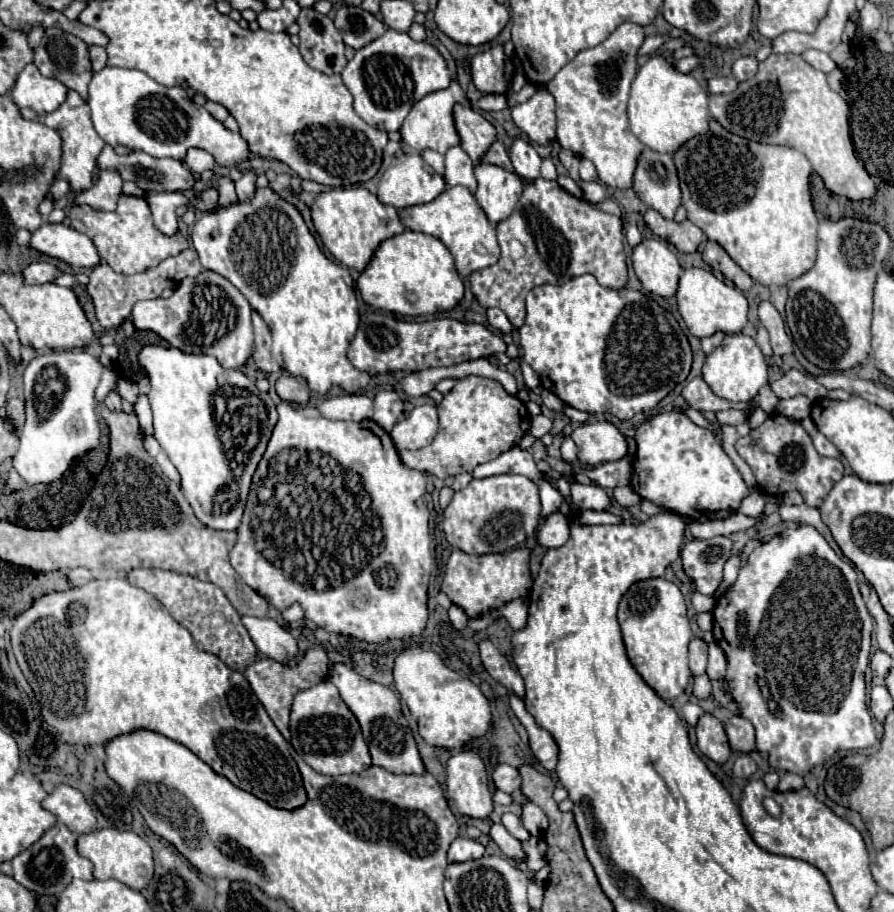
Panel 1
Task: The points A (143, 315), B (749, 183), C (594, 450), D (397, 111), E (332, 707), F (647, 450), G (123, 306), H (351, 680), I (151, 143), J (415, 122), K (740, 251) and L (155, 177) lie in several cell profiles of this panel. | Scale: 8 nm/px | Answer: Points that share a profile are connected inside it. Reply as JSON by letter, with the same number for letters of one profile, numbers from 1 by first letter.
{"A":1,"B":2,"C":3,"D":4,"E":5,"F":6,"G":7,"H":8,"I":9,"J":10,"K":2,"L":11}

